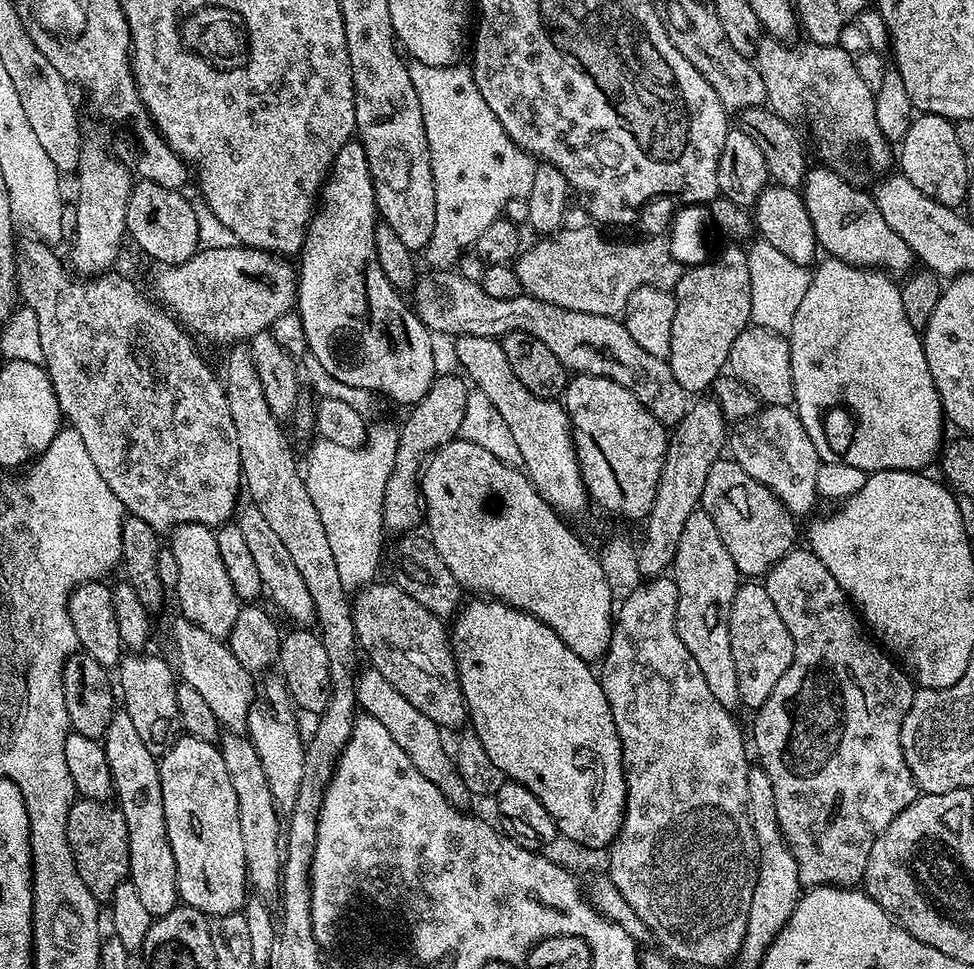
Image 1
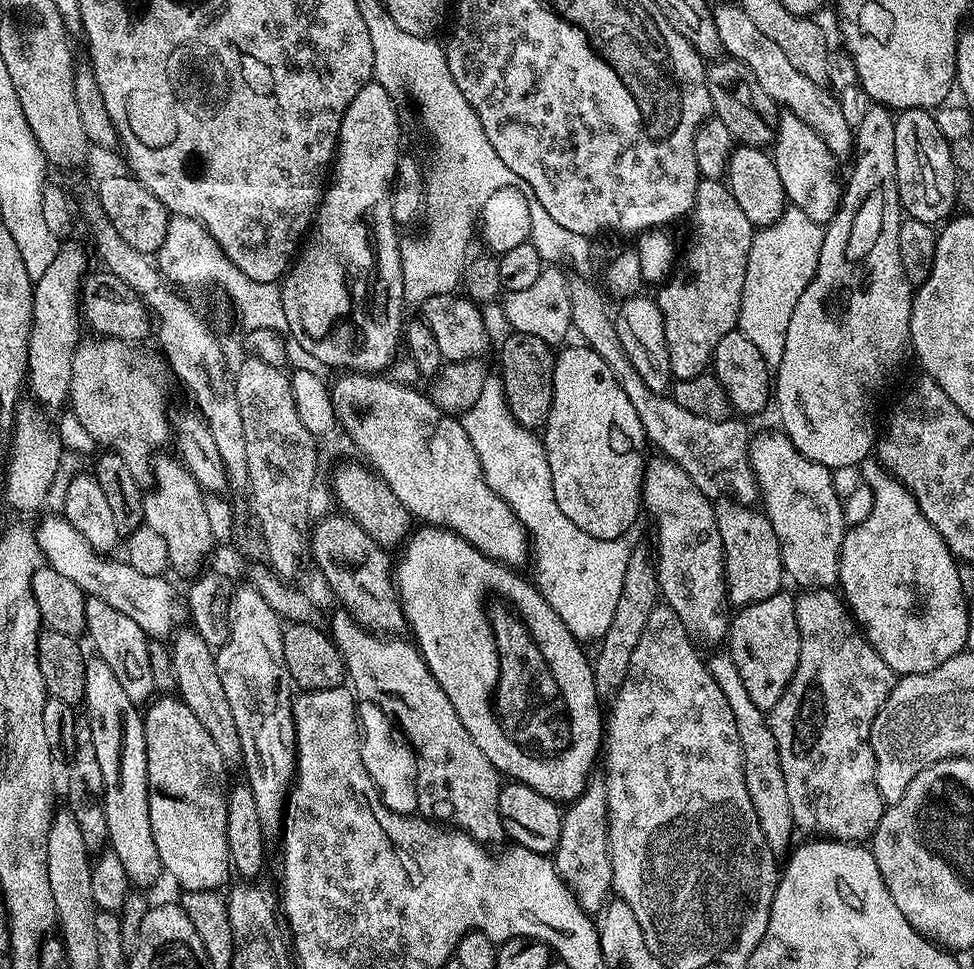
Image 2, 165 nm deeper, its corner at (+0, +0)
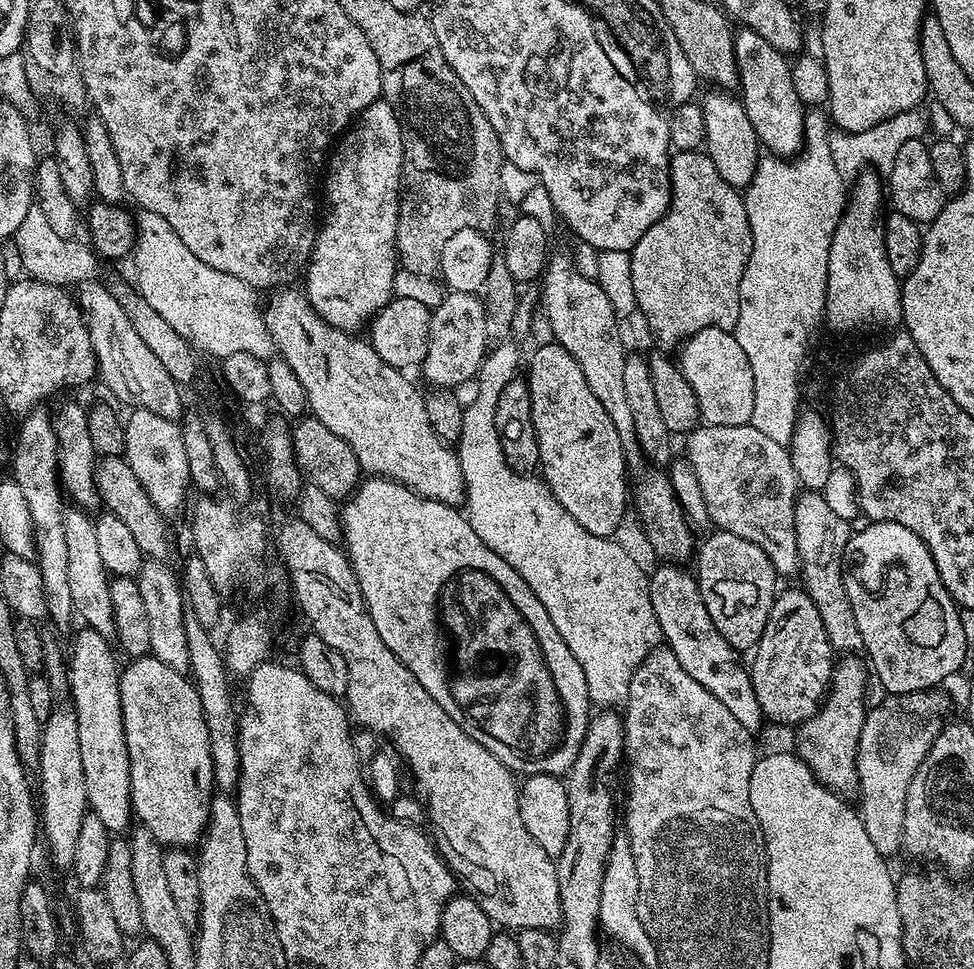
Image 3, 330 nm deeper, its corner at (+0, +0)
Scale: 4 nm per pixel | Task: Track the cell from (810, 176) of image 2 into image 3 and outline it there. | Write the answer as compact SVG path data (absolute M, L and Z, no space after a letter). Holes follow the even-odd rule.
M741 27L735 33L732 49L740 75L738 96L750 118L750 126L754 126L756 139L773 156L795 156L804 147L806 106L794 90L789 57L774 50L774 46L770 46L762 34L754 34L754 30L746 27Z

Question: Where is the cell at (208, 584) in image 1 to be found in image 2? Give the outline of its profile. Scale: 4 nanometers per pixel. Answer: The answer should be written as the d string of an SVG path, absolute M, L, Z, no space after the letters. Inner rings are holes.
M157 455L152 461L150 489L144 497L144 523L166 541L170 549L170 568L192 578L201 571L200 563L213 551L214 541L206 519L205 493L175 455Z

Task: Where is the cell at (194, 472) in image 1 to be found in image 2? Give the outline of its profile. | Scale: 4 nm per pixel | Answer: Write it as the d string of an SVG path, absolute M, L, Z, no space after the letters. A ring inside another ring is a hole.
M111 338L81 339L72 359L72 377L67 403L72 404L72 412L78 423L84 427L84 432L92 440L104 444L105 449L114 451L126 466L130 466L130 474L141 486L147 485L152 478L152 461L164 443L173 439L170 411L164 401L164 388L144 368L136 365L127 343Z

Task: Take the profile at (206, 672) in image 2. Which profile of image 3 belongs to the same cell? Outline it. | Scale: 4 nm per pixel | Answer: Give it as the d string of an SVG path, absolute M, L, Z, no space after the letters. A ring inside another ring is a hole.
M145 559L135 581L140 587L142 602L146 602L146 615L150 621L151 655L156 656L158 662L166 662L166 666L174 670L187 673L191 662L186 642L186 627L183 622L183 600L186 592L177 569L175 572L170 565L171 563L163 560Z

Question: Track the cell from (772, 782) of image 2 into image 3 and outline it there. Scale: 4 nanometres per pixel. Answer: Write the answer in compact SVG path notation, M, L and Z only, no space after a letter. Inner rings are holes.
M664 562L659 566L661 568L656 573L651 573L650 576L649 596L654 617L657 618L661 630L663 643L674 654L674 658L678 658L678 662L682 662L682 670L686 670L686 674L690 674L690 678L694 678L694 682L706 686L706 690L710 690L710 694L714 694L718 698L718 702L722 702L722 706L726 706L726 710L730 710L730 714L734 714L734 719L742 722L742 726L746 726L748 732L759 733L759 728L766 724L766 717L758 706L758 698L754 694L752 673L746 667L745 661L744 664L740 661L741 653L732 648L730 642L726 642L726 638L722 638L722 634L718 634L718 626L714 626L714 621L710 618L710 614L706 610L706 602L702 602L700 586L695 575L689 569L688 572L684 569L687 567L677 566L672 562Z

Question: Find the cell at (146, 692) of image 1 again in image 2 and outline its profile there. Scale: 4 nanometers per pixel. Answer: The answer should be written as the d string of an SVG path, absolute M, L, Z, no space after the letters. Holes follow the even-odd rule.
M88 596L85 602L84 632L92 639L92 644L96 647L95 655L104 660L106 666L110 666L110 670L114 670L122 690L130 694L132 701L138 706L151 701L156 687L154 674L150 670L149 637L144 635L142 626L138 626L134 618L126 618L122 610L114 610L110 602L102 602L96 596Z

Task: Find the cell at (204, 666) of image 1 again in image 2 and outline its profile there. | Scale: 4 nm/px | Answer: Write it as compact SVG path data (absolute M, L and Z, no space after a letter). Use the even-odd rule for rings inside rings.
M48 514L44 521L40 525L35 525L34 535L36 538L36 544L41 550L41 553L46 557L46 564L56 570L58 574L62 574L63 577L70 578L71 581L76 582L77 585L87 594L88 596L96 596L102 602L110 602L110 606L114 606L114 610L122 610L122 614L126 614L126 618L134 618L134 622L138 622L138 626L142 626L144 635L149 638L168 638L173 635L185 623L186 620L186 604L182 599L181 593L180 596L176 593L176 588L174 585L168 581L168 578L164 576L151 576L150 574L138 574L138 570L134 570L134 566L130 566L123 559L117 558L117 560L108 560L112 558L105 558L101 553L95 552L94 549L90 546L90 542L86 542L86 538L82 538L82 534L78 530L74 530L74 526L70 526L70 522L61 518L56 514Z

